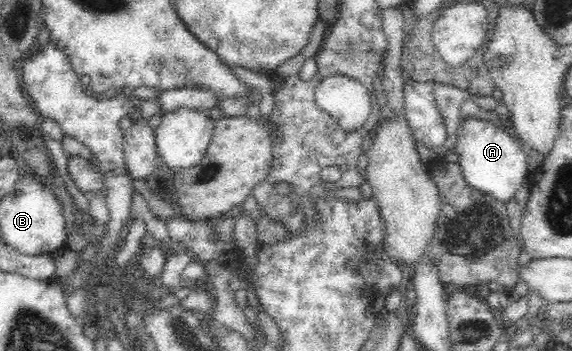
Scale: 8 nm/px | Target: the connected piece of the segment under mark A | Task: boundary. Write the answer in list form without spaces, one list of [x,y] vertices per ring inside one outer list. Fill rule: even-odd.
[[[462,115],[454,151],[459,155],[459,166],[468,185],[477,191],[484,191],[494,200],[509,203],[514,199],[524,179],[530,174],[527,168],[528,151],[519,142],[516,137],[510,137],[504,128],[478,117]]]

